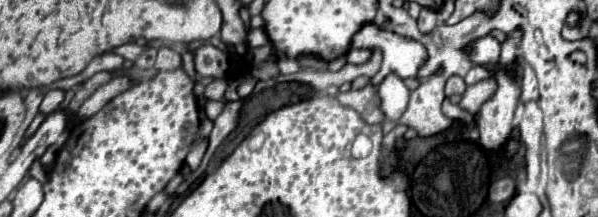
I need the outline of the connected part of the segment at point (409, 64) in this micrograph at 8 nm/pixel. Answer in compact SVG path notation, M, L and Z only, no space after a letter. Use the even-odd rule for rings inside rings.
M365 24L353 38L353 48L377 48L383 54L381 70L371 78L371 84L381 84L385 76L397 74L399 78L415 78L427 60L427 48L411 38L395 32L381 30L377 24Z

